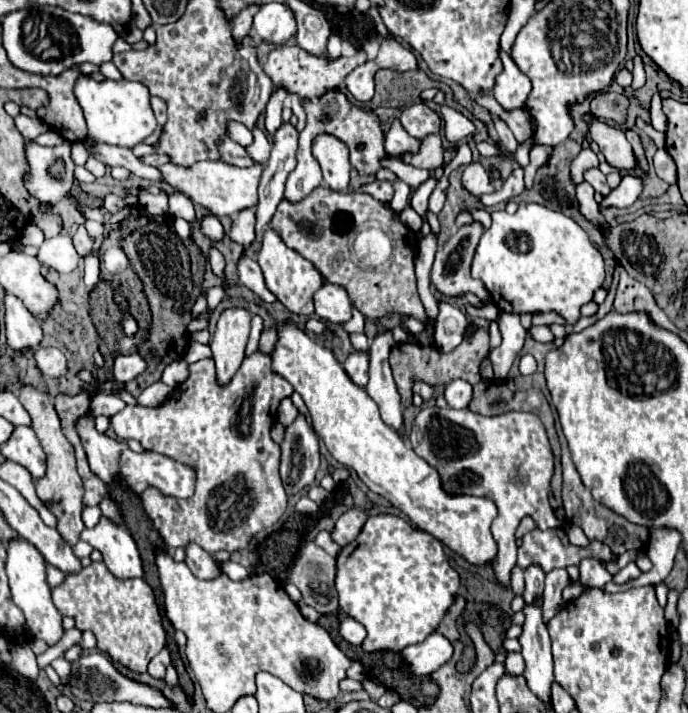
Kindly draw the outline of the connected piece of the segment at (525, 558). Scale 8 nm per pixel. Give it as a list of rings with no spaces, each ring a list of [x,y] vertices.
[[[533,529],[521,539],[519,545],[519,555],[517,555],[517,565],[525,571],[533,563],[541,565],[545,573],[553,569],[565,569],[569,565],[579,565],[581,559],[591,557],[597,561],[615,561],[617,557],[611,553],[607,545],[601,541],[589,541],[587,547],[577,547],[571,545],[567,539],[567,533],[563,529],[547,529],[539,531]]]

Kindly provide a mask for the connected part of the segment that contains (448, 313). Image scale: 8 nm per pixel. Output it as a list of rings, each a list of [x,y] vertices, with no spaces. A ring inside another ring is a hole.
[[[439,303],[439,317],[435,325],[435,347],[441,353],[453,351],[463,341],[465,327],[467,327],[467,319],[457,307]]]

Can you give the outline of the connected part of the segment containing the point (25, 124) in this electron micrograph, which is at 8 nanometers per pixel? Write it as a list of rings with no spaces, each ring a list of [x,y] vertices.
[[[17,115],[15,117],[15,125],[21,131],[21,135],[25,139],[29,139],[29,141],[33,141],[37,135],[41,135],[41,133],[45,133],[49,129],[41,119],[31,119],[27,115]]]

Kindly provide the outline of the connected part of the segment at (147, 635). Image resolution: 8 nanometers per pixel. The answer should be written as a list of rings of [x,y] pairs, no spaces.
[[[103,561],[83,567],[77,575],[67,575],[65,581],[53,589],[53,603],[61,615],[75,619],[75,627],[79,631],[93,631],[97,637],[97,649],[129,671],[145,673],[147,663],[165,647],[165,631],[161,627],[161,617],[151,587],[145,583],[145,579],[117,579]]]

